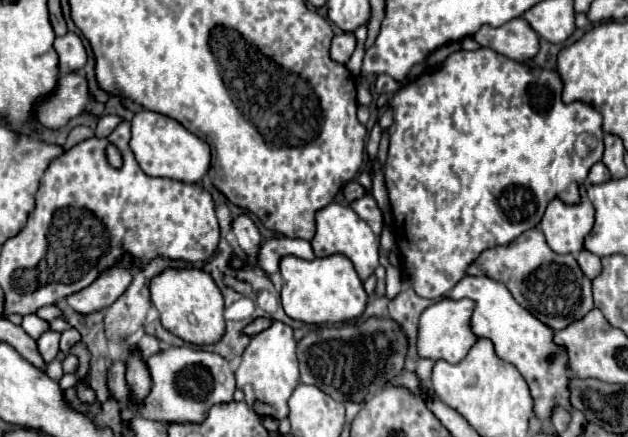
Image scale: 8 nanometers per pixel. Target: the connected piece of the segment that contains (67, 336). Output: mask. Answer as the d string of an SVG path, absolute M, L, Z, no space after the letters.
M67 329L61 333L61 351L69 353L73 345L77 345L81 341L81 333L77 329Z

